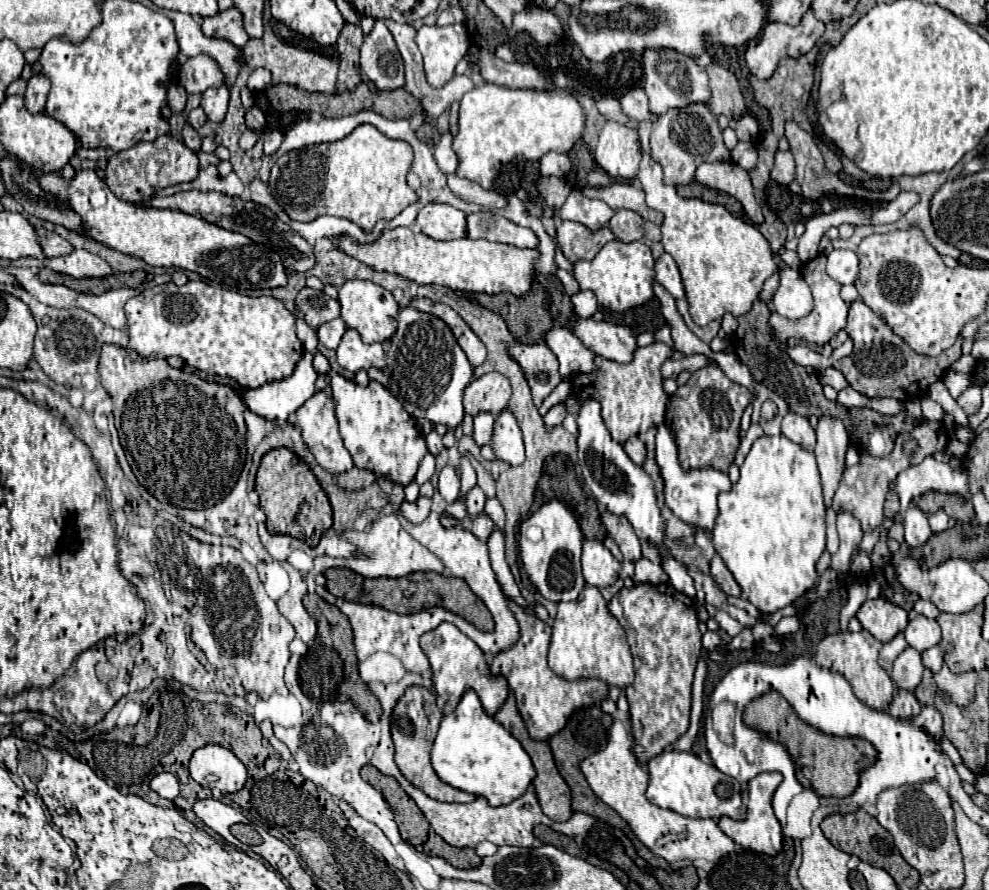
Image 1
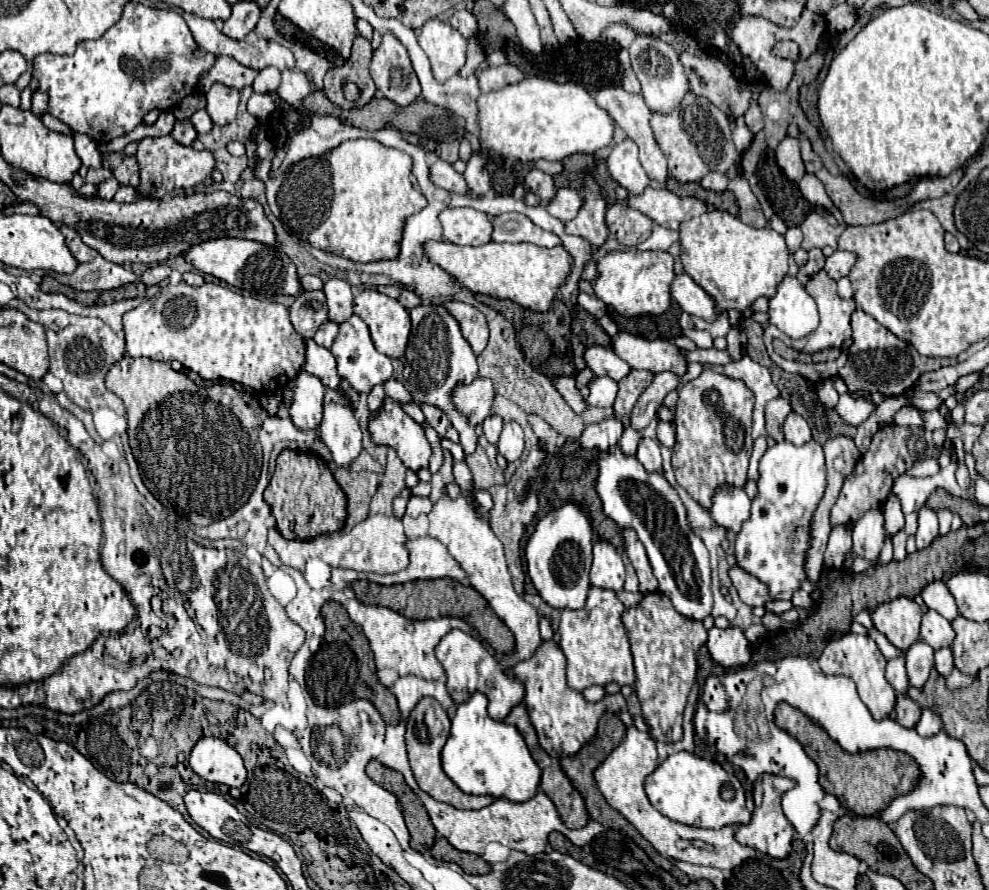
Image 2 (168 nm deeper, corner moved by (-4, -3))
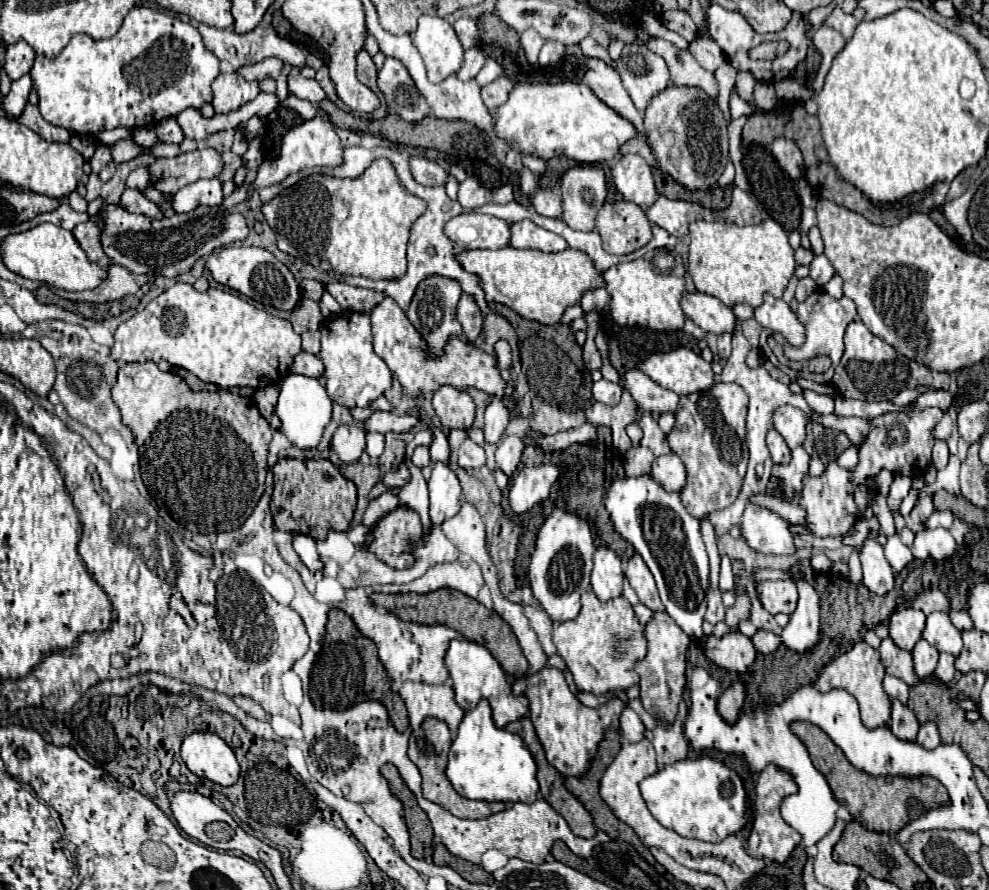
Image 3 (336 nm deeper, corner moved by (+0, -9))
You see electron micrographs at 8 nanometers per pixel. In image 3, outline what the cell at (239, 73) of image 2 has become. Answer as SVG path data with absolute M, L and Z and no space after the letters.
M265 58L257 64L249 64L239 68L237 72L245 78L245 80L265 80L265 78L277 78L283 70L283 60L279 58Z

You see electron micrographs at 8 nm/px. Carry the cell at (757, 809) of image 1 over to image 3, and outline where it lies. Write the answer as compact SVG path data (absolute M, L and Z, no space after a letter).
M769 764L759 774L755 790L757 790L757 808L755 808L755 822L753 822L753 830L751 830L751 836L749 836L749 848L747 850L753 858L767 858L767 860L775 860L775 862L787 862L793 848L801 842L801 834L797 830L793 830L781 818L779 806L781 806L781 800L787 794L797 792L797 784L795 784L795 780L789 772L777 768L775 764Z

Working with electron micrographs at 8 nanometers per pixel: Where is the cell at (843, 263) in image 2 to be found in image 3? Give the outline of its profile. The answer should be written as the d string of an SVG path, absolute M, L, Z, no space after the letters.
M821 254L821 256L815 256L815 260L811 262L811 266L809 266L809 276L817 282L817 286L821 286L821 284L825 284L825 282L829 282L829 278L835 274L835 270L833 270L833 266L831 266L831 262Z

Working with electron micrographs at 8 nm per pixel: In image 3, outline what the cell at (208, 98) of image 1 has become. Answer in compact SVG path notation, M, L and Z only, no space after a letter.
M227 72L227 74L219 74L213 80L213 108L217 114L227 114L233 110L239 110L243 104L247 104L249 100L253 100L261 90L259 90L259 82L247 82L243 76L239 76L237 72Z

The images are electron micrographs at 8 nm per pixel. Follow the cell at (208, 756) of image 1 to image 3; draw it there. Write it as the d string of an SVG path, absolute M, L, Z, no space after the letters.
M213 732L187 734L181 744L181 758L187 768L221 786L231 786L239 778L239 762L223 738Z

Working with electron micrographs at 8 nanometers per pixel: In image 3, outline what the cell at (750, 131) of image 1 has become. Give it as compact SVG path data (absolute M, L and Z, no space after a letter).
M757 82L755 100L751 104L755 104L761 110L771 110L775 106L775 102L777 102L777 96L775 96L773 84L771 82Z

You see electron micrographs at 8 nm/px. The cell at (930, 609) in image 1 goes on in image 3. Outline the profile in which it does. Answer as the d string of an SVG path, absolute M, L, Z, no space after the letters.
M949 610L949 618L951 618L951 622L953 622L959 630L971 630L971 628L973 628L973 622L971 622L969 614L963 612L963 610Z

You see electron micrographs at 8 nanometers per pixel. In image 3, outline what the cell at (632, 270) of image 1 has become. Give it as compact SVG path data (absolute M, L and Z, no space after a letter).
M651 250L639 260L633 262L621 262L617 266L611 266L607 272L603 272L607 292L611 294L611 316L619 326L645 326L657 332L677 332L683 328L687 316L681 310L681 296L685 294L685 266L679 256L673 256L667 250Z

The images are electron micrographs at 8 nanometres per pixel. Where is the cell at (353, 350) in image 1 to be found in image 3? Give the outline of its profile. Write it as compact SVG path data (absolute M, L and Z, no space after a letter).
M345 312L321 324L321 350L317 354L325 364L325 388L333 402L353 408L367 408L373 400L391 388L393 374L385 360L379 358L371 344L371 322L367 312Z

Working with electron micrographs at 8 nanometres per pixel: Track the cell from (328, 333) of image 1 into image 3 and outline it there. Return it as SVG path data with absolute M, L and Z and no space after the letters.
M305 332L301 334L303 338L303 350L309 352L309 354L317 354L319 348L321 348L321 340L319 340L319 332Z

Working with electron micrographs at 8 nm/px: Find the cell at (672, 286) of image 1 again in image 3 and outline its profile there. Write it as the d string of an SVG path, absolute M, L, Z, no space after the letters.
M701 292L685 294L681 300L681 306L687 318L691 318L705 332L719 336L719 334L735 330L737 318L733 310L713 296L707 296Z

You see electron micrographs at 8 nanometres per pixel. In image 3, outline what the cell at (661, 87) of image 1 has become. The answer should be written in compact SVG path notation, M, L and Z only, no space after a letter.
M627 44L617 60L617 72L637 110L645 110L649 98L669 84L669 70L663 58L639 44Z

